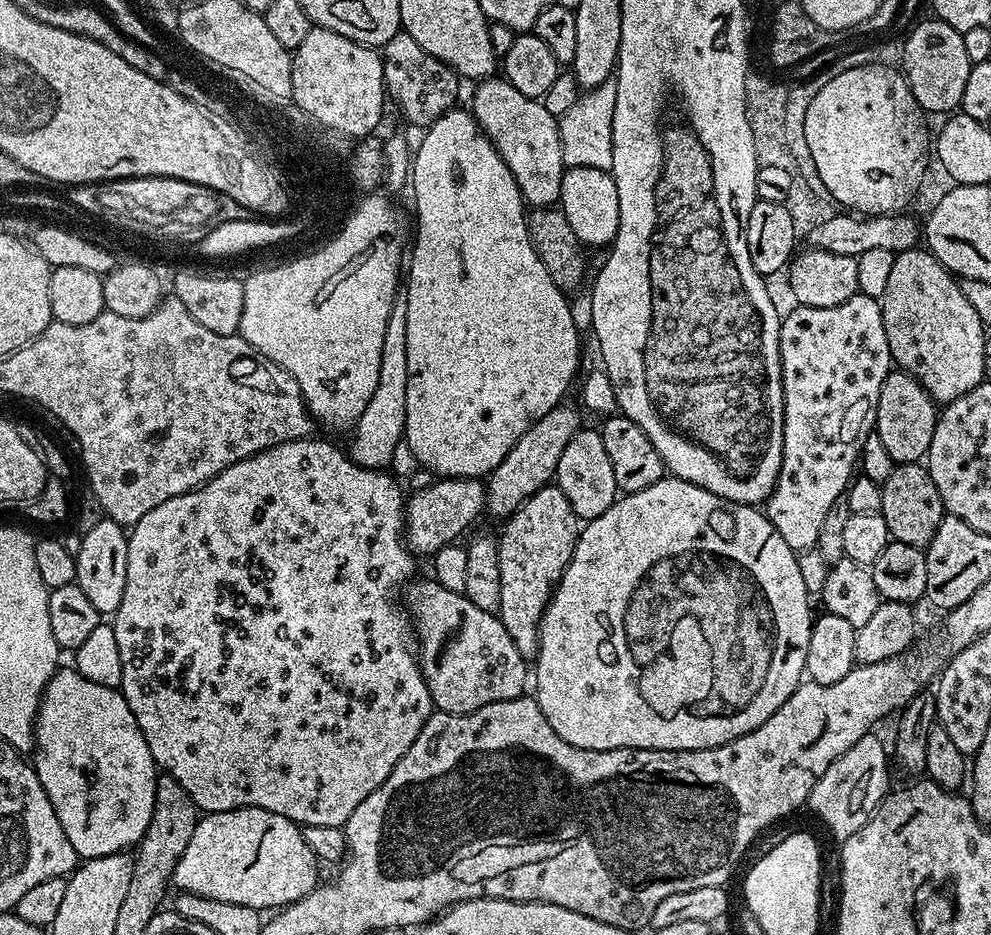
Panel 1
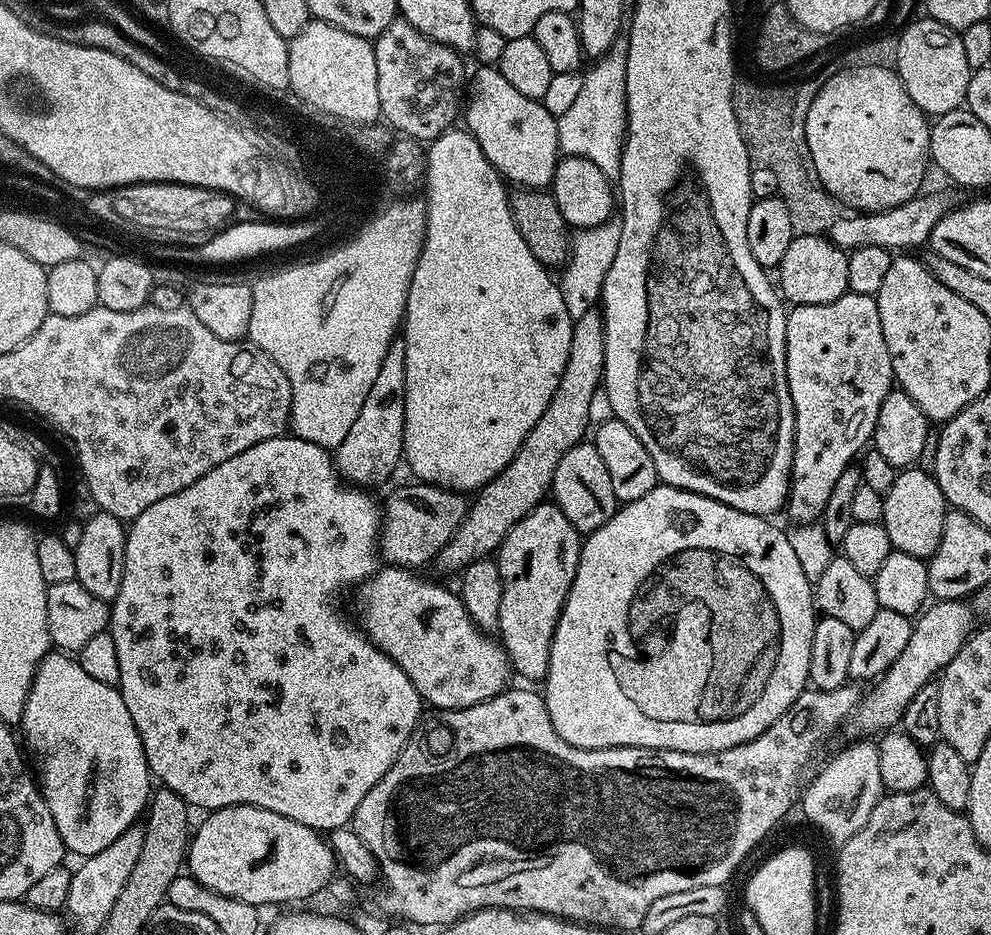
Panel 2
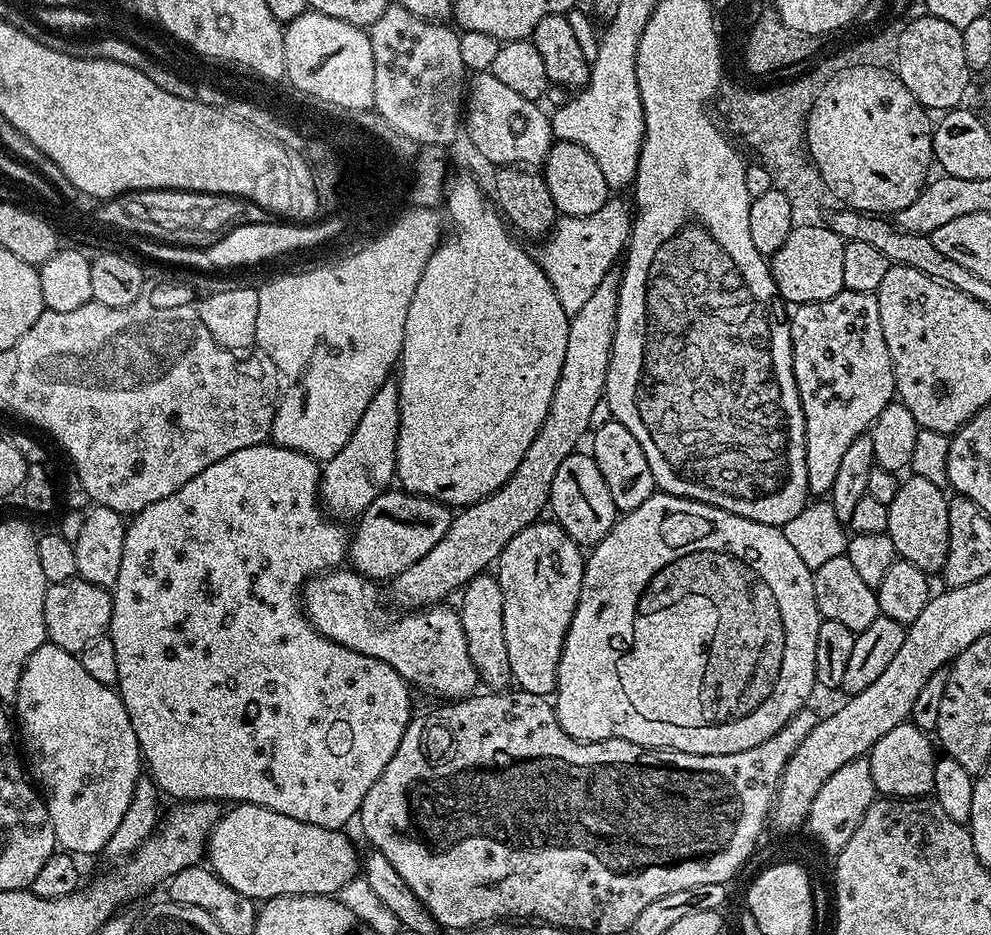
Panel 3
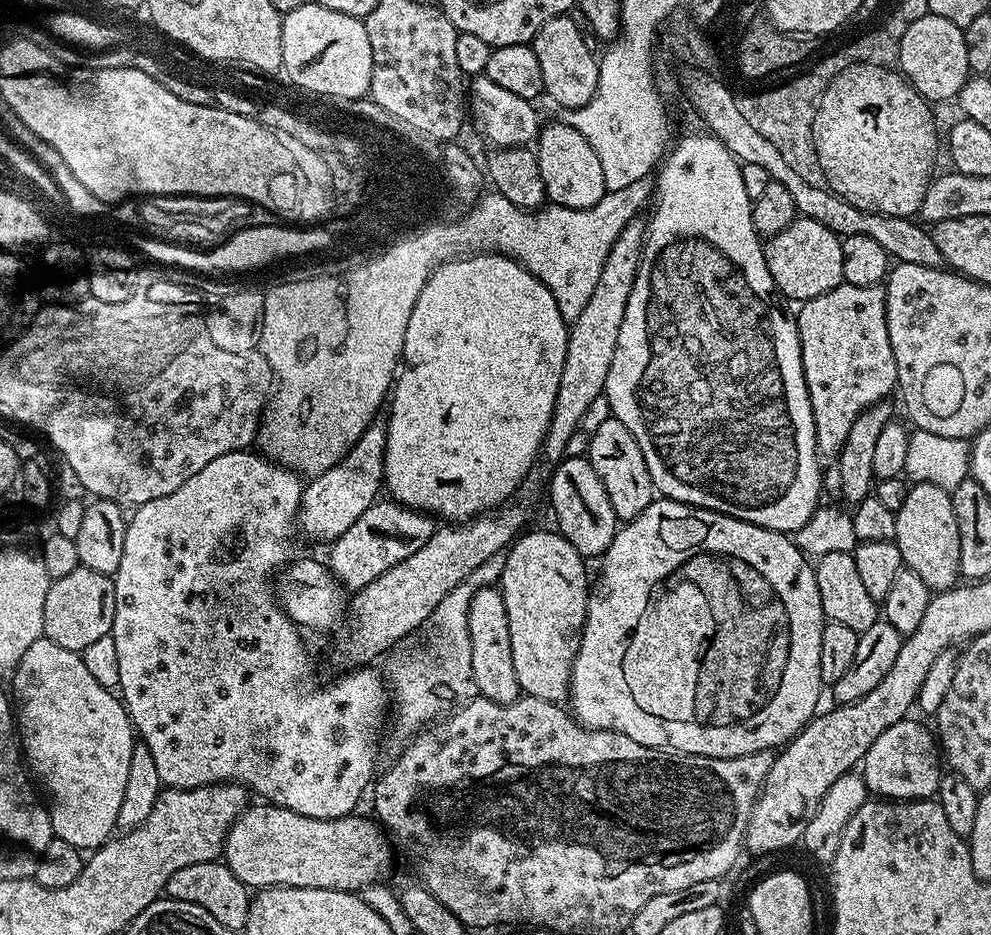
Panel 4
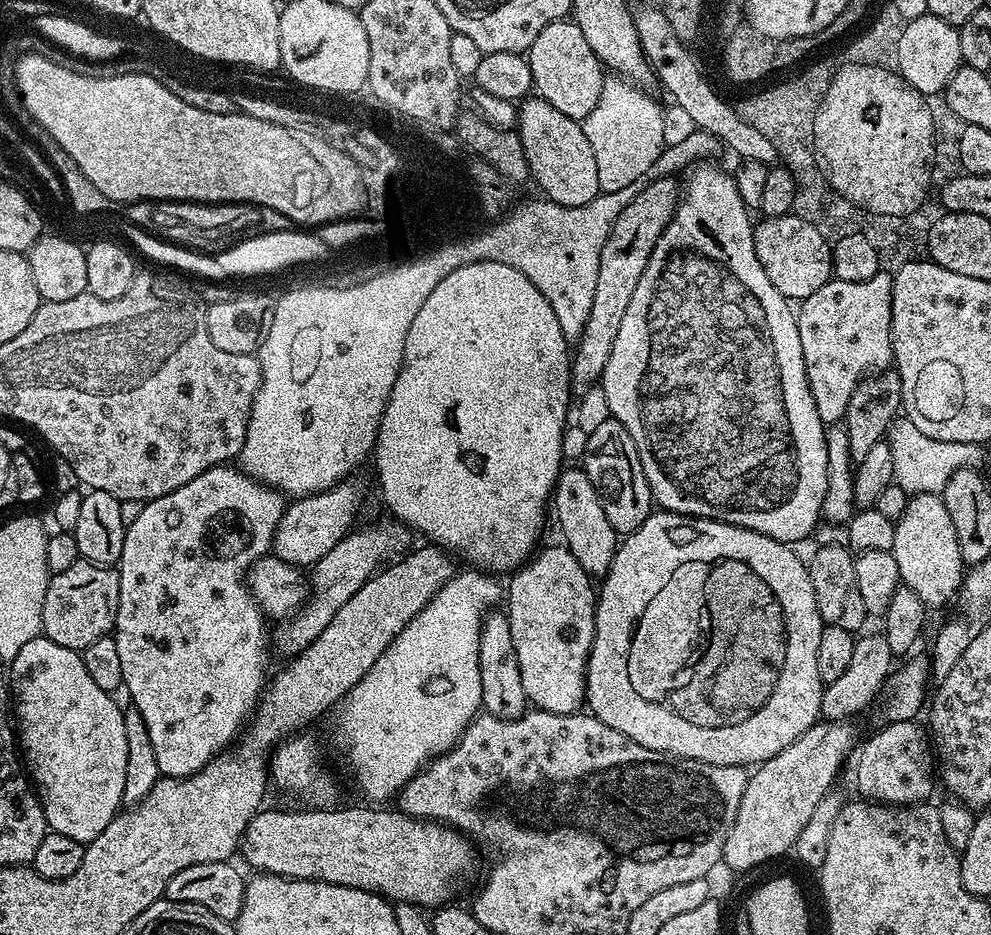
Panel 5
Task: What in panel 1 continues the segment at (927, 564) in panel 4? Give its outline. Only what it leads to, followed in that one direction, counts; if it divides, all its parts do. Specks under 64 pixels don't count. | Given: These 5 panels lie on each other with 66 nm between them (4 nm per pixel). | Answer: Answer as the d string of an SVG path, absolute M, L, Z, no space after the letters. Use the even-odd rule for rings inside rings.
M923 463L896 465L880 493L882 506L879 513L886 518L889 537L897 544L927 549L934 538L934 530L938 530L938 522L942 522L946 514L942 498L938 498L938 486L934 486L927 467Z

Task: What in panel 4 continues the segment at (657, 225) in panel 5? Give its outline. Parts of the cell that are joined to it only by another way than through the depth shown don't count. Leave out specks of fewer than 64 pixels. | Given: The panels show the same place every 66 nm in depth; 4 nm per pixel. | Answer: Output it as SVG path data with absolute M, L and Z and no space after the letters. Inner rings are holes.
M635 218L618 234L614 246L610 246L606 266L602 266L598 286L594 286L594 295L590 302L586 302L582 314L571 321L566 362L562 362L562 382L558 382L558 398L554 398L550 426L544 435L543 459L544 456L552 460L551 462L565 459L572 435L581 431L580 423L586 410L594 402L594 398L604 395L610 362L614 362L614 350L618 346L618 330L622 330L622 318L626 318L626 302L630 298L630 290L634 286L634 278L642 258L645 231L645 221Z

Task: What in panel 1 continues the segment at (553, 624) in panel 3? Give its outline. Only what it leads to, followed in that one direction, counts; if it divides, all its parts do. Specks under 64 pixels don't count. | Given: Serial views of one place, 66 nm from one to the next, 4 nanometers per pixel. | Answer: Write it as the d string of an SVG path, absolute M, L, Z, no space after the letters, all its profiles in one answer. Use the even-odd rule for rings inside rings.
M549 486L538 490L522 507L503 521L504 529L498 532L498 574L502 578L502 602L499 617L502 626L506 626L506 634L514 638L514 646L518 646L518 654L526 658L535 657L540 649L540 623L544 611L552 600L552 593L557 582L562 578L566 566L576 549L580 537L582 522L574 514L570 506L570 498L562 494L562 490Z

